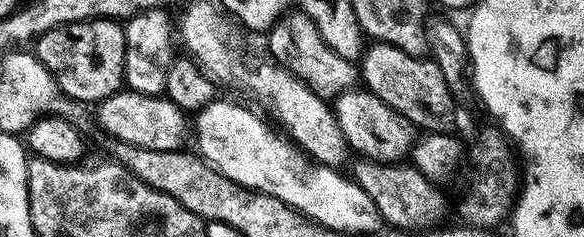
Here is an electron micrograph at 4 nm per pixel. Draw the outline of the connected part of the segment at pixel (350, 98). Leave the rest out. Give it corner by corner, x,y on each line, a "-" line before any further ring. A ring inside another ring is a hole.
362,86
348,88
333,101
333,111
337,126
341,126
343,143
352,153
369,160
399,162
408,155
417,139
416,129
397,110
385,106
381,98
374,96

